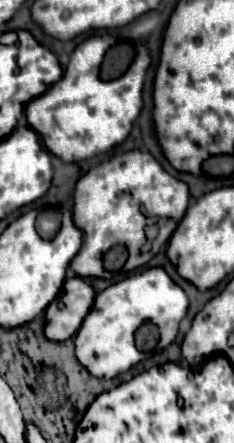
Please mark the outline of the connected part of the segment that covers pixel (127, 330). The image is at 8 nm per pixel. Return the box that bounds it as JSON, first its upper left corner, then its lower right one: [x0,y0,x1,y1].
[74,267,188,379]

